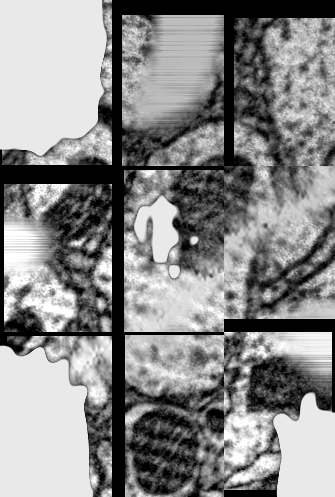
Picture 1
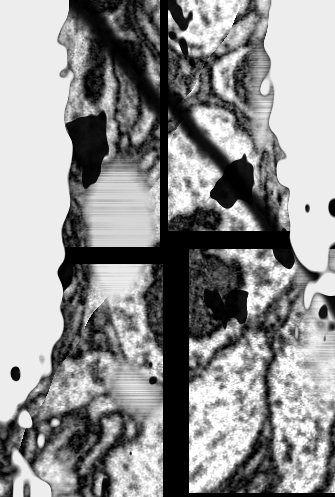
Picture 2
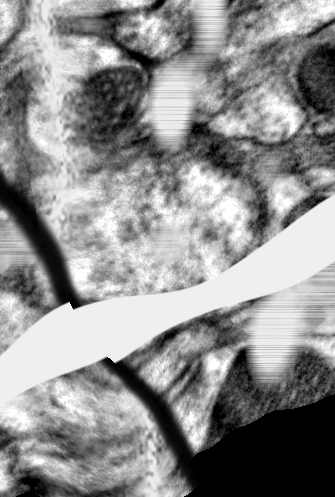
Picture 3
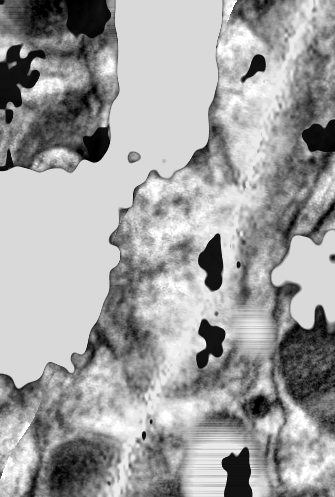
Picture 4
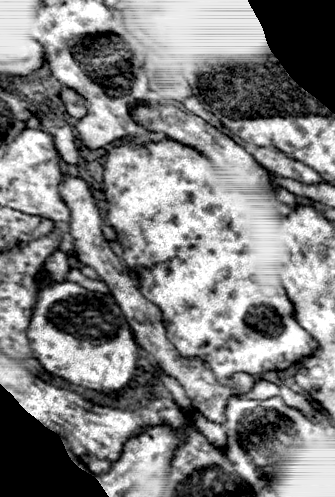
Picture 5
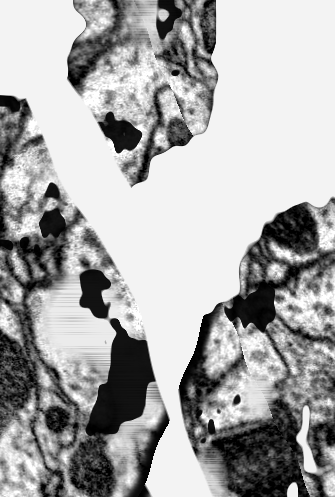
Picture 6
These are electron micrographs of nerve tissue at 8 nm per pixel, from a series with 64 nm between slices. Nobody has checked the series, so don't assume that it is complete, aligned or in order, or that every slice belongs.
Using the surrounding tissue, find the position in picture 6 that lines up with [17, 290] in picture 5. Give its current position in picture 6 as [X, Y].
[321, 286]

